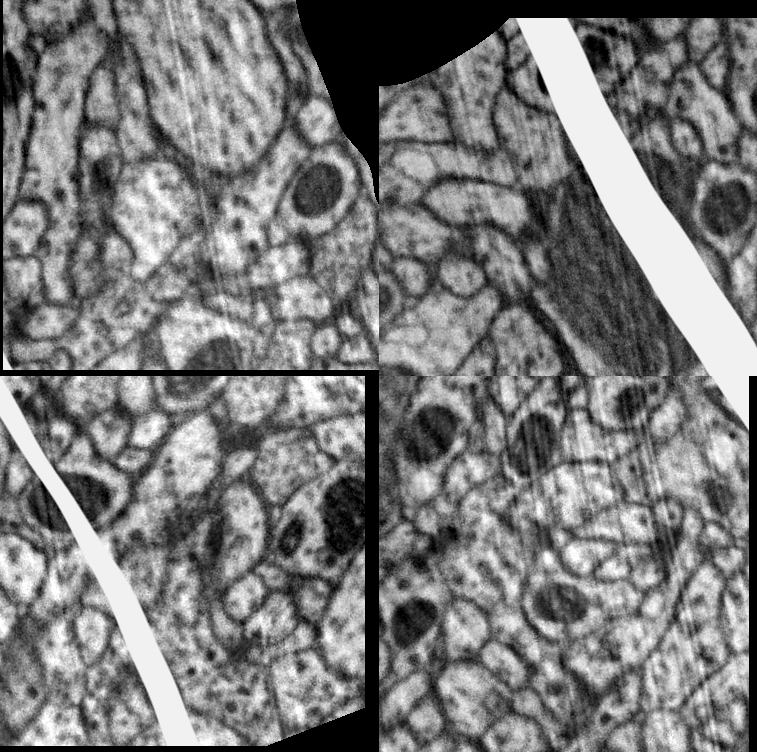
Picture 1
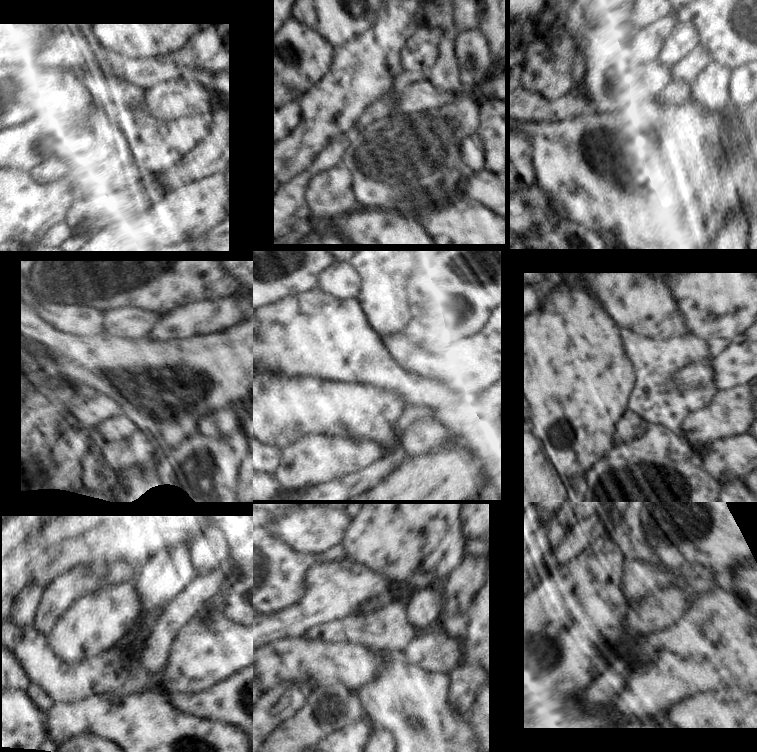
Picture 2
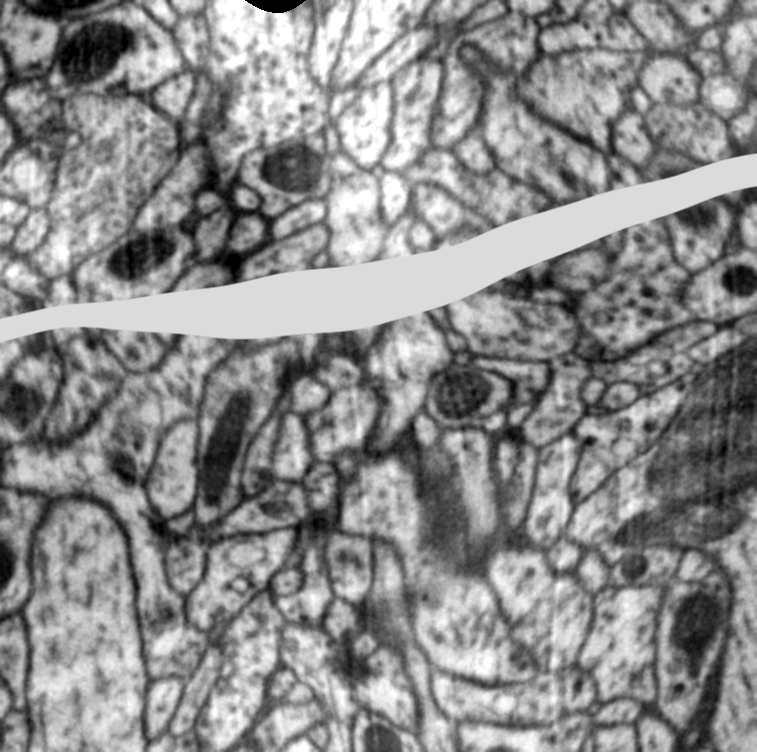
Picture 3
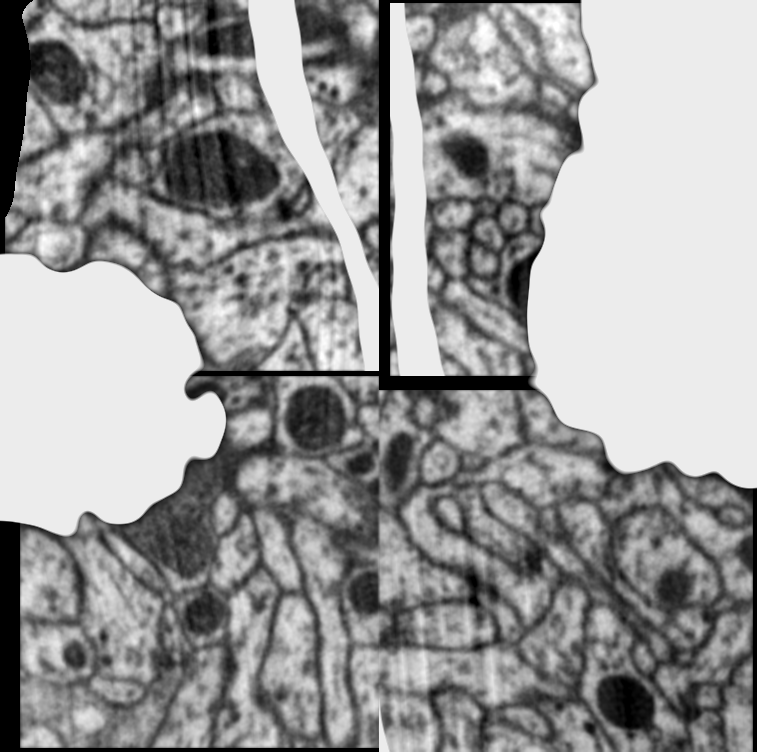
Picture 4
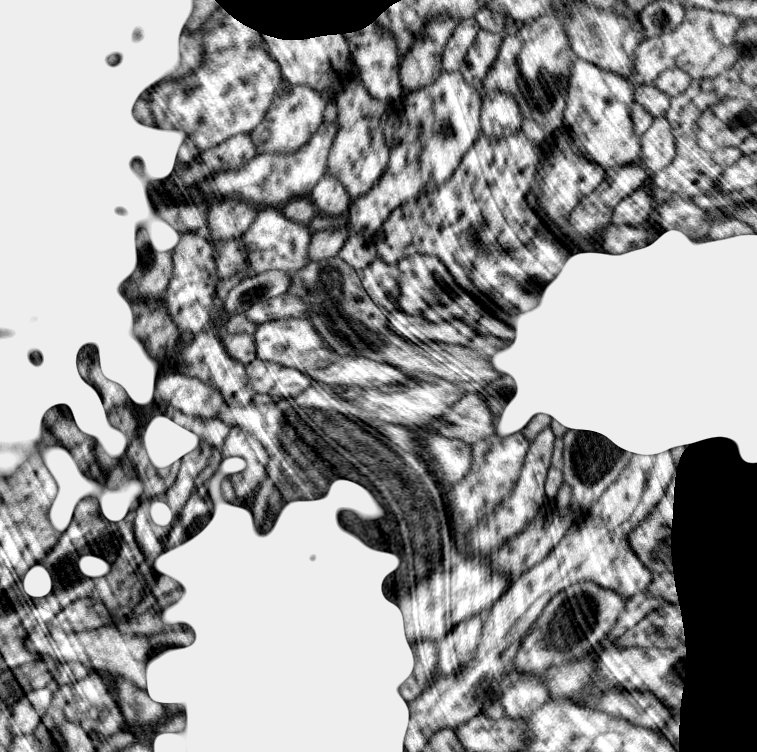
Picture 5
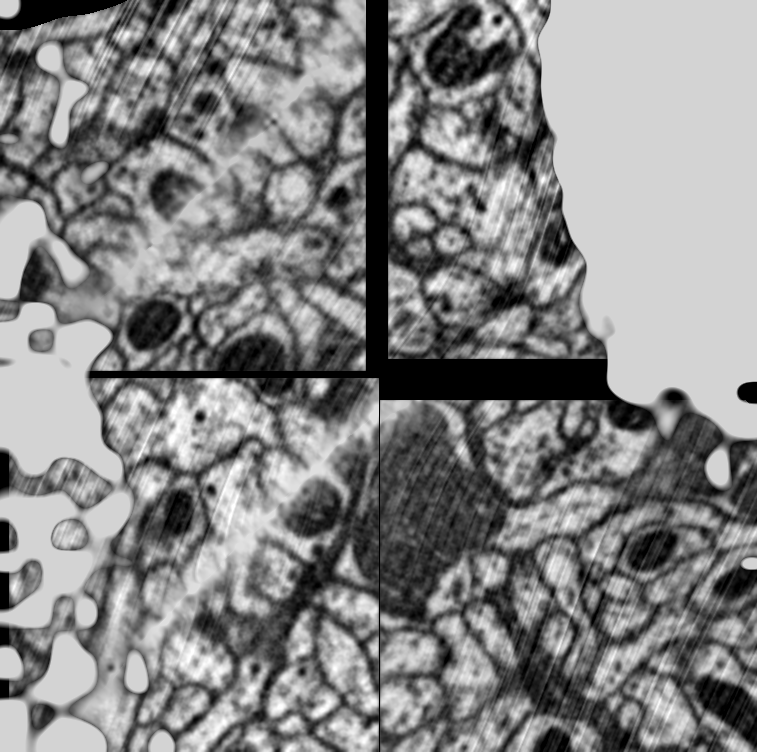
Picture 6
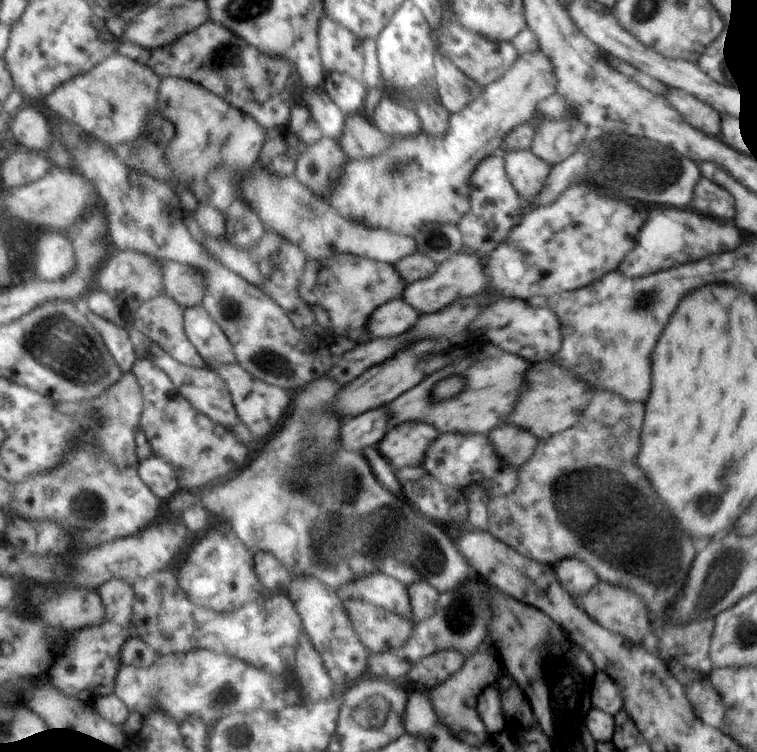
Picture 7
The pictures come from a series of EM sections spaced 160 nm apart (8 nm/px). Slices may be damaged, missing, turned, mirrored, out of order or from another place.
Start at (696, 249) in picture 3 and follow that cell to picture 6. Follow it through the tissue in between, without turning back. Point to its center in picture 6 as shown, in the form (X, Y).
(291, 190)

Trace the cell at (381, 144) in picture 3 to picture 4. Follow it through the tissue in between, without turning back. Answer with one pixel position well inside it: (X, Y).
(452, 250)

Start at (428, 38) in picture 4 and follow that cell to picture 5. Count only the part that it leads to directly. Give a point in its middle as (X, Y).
(271, 379)

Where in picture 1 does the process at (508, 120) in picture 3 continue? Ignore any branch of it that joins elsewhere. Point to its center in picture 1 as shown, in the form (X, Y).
(564, 607)

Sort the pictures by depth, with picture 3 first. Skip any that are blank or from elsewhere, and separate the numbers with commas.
3, 1, 6, 5, 7, 2, 4

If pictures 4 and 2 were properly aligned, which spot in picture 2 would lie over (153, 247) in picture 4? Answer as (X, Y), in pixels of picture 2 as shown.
(598, 428)

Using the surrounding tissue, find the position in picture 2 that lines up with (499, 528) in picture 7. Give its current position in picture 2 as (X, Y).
(236, 275)

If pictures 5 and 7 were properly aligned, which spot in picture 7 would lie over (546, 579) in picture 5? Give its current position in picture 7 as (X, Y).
(127, 480)

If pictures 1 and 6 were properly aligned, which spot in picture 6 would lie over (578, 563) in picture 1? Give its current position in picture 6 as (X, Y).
(136, 218)

